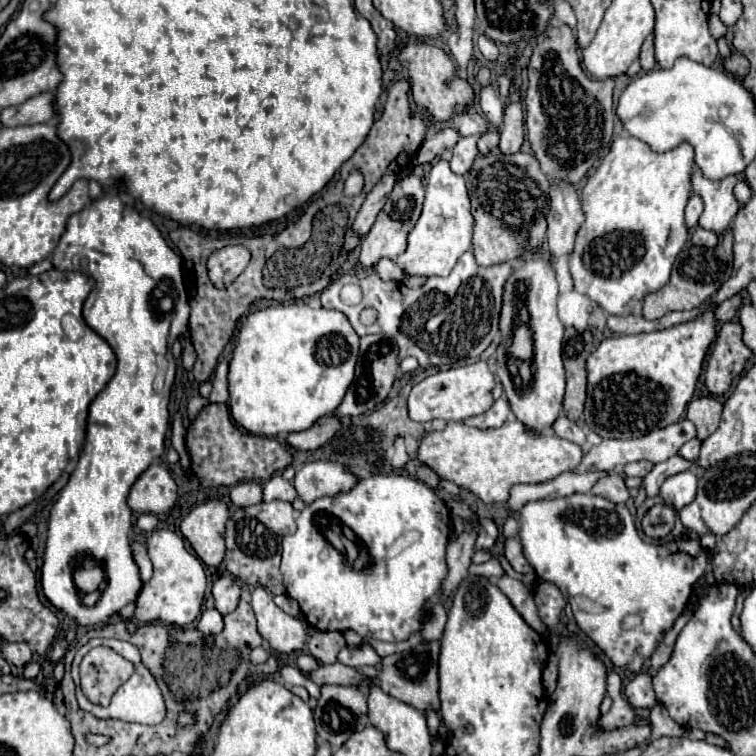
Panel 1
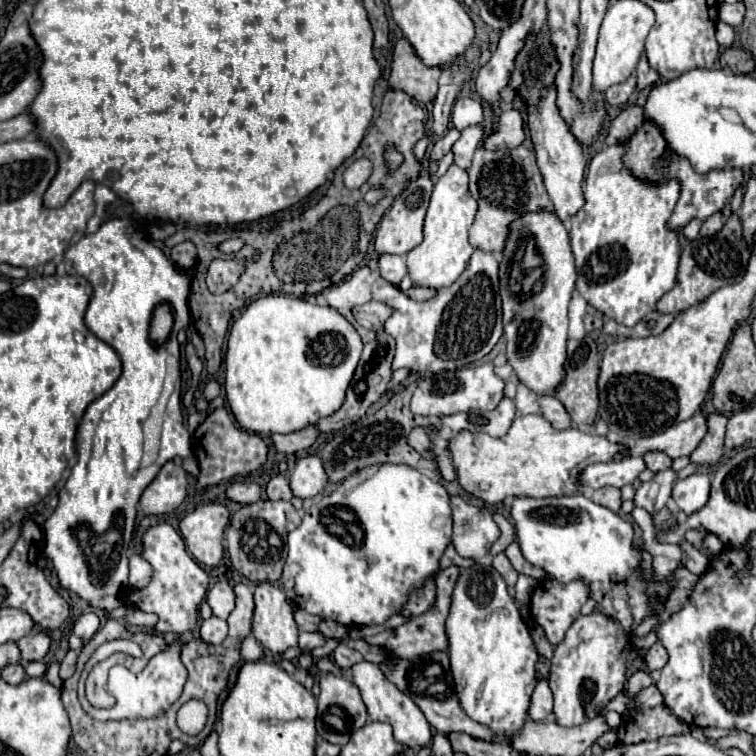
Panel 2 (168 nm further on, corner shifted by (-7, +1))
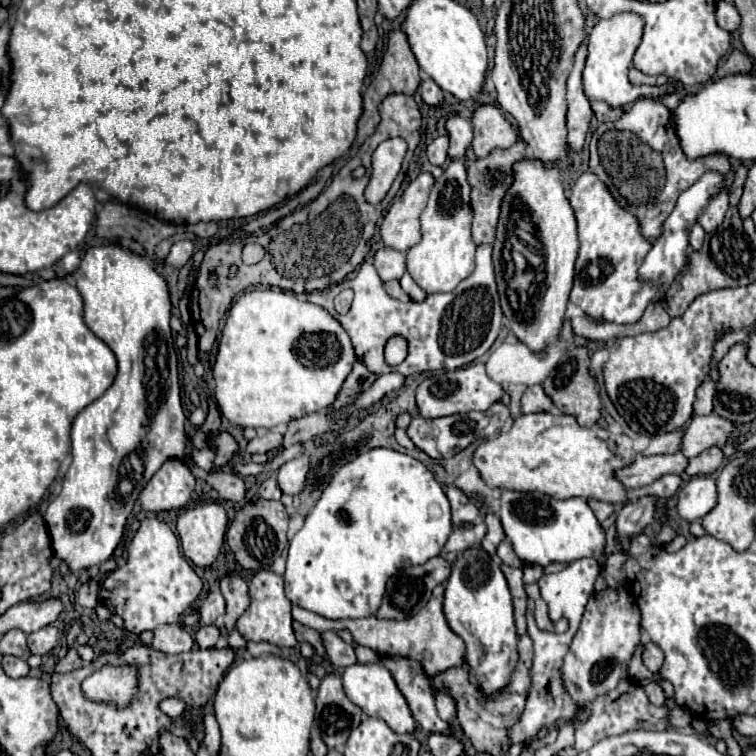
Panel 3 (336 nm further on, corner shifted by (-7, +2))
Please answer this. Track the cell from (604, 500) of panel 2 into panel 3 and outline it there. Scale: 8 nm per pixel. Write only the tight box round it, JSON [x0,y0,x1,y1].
[588,499,614,521]

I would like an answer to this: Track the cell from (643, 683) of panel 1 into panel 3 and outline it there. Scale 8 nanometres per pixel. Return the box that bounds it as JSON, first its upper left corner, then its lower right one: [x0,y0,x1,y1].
[644,681,666,707]

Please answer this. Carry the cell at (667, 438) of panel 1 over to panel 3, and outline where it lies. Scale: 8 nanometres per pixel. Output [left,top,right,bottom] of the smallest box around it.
[682,413,734,457]

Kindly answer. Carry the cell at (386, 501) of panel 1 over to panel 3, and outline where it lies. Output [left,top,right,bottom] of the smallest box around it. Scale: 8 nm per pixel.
[286,449,452,619]

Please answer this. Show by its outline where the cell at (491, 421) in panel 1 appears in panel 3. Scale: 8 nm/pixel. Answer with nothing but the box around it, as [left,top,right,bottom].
[406,401,510,459]

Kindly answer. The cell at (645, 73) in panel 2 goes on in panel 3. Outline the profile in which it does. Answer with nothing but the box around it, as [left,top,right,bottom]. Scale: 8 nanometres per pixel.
[630,67,666,85]

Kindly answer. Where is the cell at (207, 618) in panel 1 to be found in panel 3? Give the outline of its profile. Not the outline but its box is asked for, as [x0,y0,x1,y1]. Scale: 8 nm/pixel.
[196,625,220,649]

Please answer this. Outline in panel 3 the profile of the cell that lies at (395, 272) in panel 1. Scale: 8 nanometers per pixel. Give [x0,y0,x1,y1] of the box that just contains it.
[374,247,406,281]

